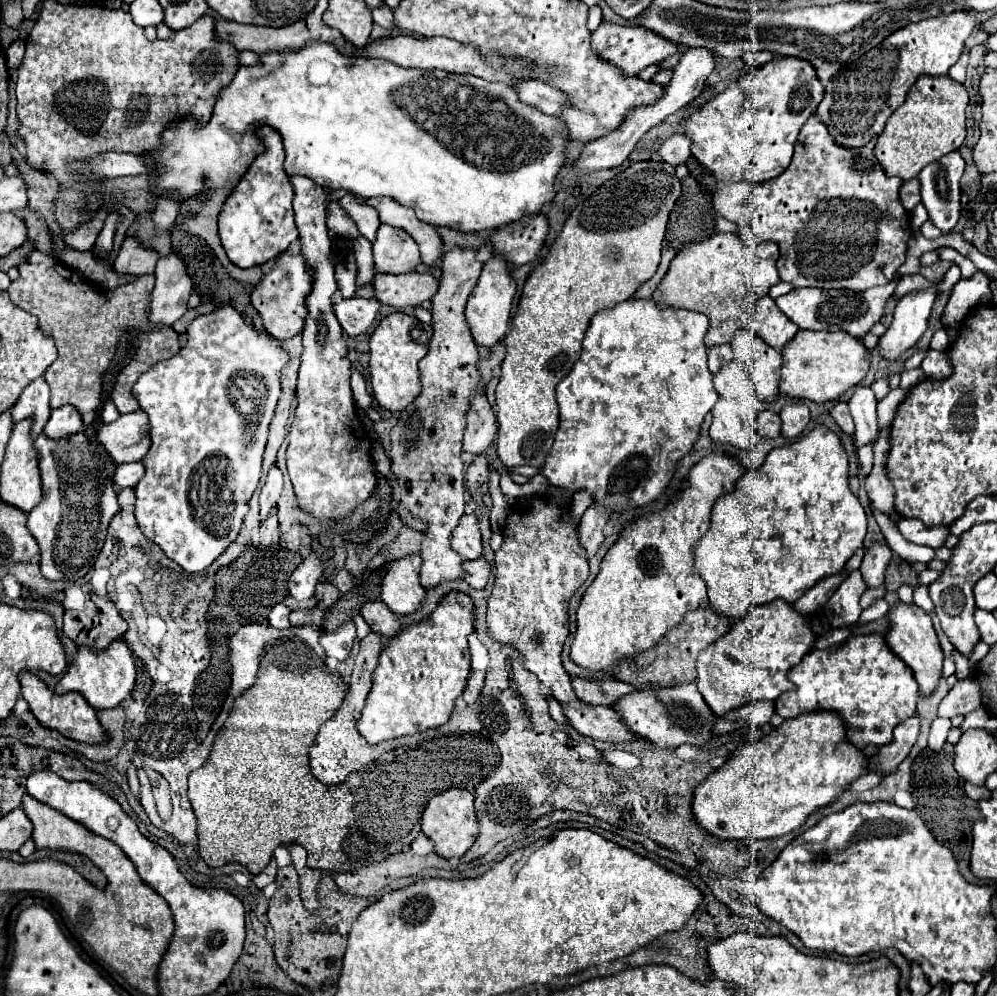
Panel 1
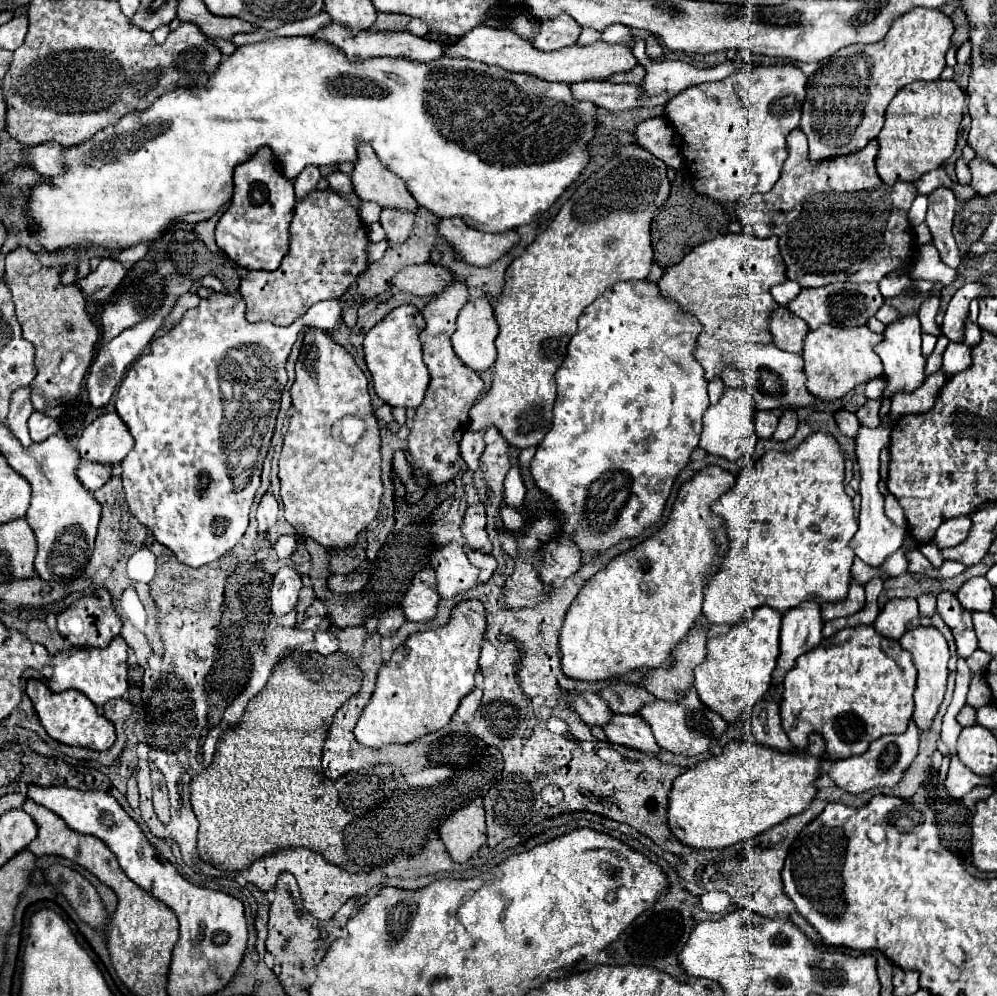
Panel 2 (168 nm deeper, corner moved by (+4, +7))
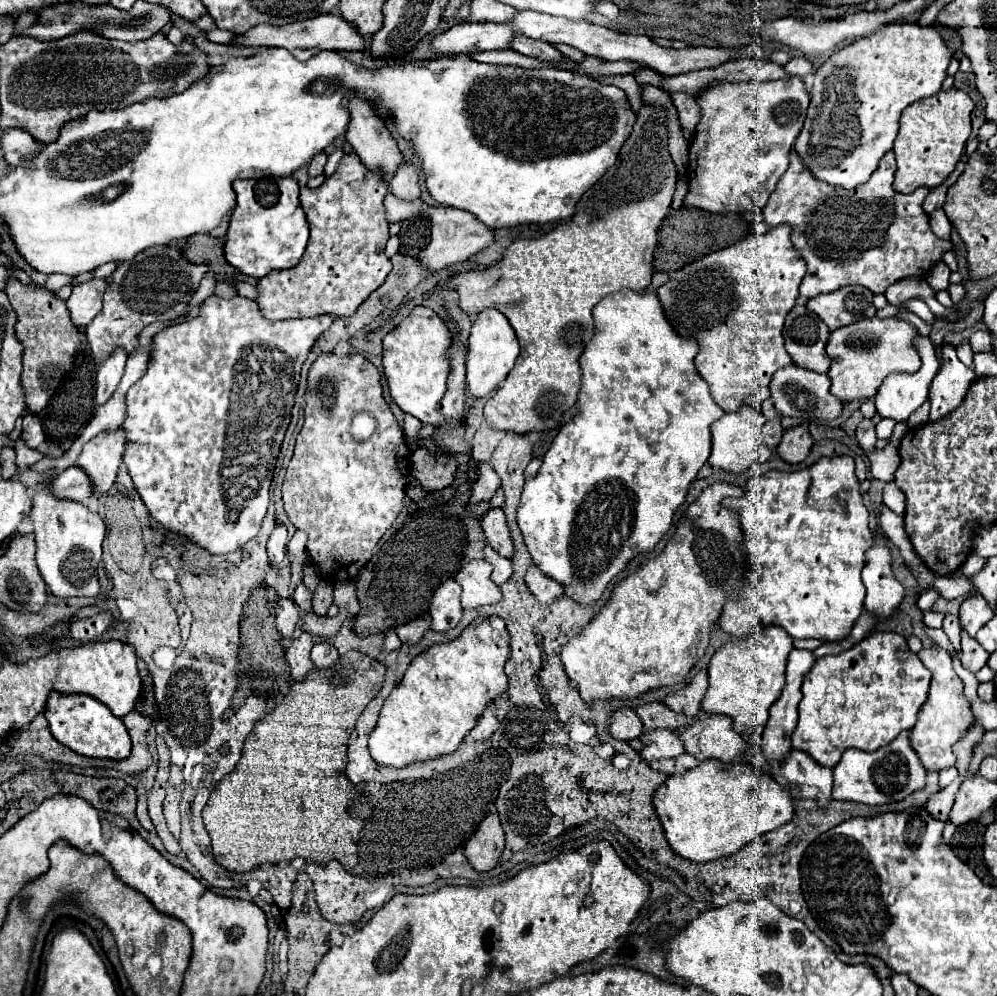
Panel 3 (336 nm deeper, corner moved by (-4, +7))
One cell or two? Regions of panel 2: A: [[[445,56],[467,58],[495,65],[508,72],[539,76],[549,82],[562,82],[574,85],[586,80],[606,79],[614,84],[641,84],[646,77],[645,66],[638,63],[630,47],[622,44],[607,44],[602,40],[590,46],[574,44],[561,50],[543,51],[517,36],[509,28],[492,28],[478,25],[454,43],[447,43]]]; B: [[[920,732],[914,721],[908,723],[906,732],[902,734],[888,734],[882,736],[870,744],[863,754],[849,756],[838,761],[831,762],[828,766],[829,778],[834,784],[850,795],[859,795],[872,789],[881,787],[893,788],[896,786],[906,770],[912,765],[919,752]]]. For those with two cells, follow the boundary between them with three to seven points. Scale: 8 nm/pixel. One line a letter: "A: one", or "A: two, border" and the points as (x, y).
A: two, border (638, 63), (626, 71), (612, 73), (606, 79)
B: one

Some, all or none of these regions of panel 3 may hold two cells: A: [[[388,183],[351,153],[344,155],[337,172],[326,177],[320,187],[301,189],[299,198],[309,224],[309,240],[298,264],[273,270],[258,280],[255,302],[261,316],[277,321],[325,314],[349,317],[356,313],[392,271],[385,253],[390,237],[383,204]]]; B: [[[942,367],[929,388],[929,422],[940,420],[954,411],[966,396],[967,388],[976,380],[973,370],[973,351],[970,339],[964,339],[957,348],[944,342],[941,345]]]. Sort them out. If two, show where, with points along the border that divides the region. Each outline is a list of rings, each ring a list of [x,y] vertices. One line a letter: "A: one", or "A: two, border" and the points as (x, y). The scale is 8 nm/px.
A: one
B: two, border (956, 348), (956, 355), (972, 369)

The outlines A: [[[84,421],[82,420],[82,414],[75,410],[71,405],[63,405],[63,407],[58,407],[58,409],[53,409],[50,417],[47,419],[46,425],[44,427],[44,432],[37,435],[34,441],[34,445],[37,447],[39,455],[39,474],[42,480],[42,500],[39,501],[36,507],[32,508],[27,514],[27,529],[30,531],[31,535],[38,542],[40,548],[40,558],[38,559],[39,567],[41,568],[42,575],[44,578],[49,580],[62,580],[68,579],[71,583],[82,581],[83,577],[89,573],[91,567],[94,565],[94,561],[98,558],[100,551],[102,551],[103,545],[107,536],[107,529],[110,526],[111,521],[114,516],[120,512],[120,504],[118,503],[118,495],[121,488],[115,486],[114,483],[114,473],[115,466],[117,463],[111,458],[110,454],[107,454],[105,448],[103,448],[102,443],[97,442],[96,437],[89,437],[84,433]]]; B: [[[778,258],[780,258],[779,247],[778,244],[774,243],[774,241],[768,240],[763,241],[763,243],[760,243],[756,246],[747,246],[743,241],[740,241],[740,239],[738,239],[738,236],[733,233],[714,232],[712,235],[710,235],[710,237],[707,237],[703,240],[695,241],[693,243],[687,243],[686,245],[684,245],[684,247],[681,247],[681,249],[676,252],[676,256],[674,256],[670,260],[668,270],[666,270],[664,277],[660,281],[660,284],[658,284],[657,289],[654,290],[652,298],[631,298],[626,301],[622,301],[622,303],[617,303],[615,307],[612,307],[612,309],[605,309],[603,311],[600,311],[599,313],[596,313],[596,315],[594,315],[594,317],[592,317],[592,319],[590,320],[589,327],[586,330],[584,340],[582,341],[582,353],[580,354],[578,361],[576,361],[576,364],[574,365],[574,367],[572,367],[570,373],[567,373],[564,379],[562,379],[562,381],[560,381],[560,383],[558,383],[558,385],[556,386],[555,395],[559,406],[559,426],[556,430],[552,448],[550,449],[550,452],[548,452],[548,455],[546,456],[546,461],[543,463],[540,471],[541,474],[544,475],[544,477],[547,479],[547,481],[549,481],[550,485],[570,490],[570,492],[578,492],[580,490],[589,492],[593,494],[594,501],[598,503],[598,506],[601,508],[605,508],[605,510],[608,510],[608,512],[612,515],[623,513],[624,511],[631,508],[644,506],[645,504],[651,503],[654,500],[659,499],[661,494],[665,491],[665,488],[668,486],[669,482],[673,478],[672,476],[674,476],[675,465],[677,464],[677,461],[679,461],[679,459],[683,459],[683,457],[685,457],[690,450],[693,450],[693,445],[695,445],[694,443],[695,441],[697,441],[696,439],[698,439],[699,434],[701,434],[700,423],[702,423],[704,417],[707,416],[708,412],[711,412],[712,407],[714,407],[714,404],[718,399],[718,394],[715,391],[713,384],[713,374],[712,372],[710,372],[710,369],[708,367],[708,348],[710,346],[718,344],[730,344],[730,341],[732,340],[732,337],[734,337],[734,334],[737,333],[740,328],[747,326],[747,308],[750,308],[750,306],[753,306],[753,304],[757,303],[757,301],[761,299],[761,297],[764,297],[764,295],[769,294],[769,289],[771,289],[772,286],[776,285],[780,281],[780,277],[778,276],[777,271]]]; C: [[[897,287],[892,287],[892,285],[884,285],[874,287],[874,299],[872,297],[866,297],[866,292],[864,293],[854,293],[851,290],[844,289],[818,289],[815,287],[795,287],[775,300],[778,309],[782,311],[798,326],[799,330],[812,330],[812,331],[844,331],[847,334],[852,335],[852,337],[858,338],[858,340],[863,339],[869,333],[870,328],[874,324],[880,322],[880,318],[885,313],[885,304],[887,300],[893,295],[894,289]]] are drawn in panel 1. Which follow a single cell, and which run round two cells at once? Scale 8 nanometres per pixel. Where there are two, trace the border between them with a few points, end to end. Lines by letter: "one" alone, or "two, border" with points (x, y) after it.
A: two, border (83, 431), (61, 438), (52, 438), (42, 432)
B: two, border (651, 299), (661, 306), (669, 304), (701, 312), (708, 319), (703, 339), (708, 347)
C: one

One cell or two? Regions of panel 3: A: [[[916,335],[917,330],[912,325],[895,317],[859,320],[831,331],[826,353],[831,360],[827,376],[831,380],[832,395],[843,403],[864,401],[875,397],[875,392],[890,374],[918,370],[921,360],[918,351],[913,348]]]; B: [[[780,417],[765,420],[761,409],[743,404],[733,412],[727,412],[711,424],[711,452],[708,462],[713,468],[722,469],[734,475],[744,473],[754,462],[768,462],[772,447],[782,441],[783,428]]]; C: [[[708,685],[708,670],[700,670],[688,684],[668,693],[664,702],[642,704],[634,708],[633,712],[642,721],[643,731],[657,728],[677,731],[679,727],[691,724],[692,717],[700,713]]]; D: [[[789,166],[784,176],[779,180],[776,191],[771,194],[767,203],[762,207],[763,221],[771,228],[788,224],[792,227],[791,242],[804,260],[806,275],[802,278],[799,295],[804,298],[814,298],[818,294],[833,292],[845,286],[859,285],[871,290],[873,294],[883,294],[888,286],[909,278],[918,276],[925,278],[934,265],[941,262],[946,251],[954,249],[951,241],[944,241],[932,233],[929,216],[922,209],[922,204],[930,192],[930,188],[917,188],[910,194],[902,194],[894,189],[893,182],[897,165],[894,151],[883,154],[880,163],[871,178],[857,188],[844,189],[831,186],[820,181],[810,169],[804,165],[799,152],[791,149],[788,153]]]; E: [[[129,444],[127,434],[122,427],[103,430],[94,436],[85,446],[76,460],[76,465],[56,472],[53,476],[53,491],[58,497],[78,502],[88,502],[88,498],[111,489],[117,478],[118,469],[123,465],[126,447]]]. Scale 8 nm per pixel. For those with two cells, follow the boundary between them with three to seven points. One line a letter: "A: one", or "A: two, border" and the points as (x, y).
A: one
B: two, border (765, 420), (761, 427), (761, 435), (764, 442), (770, 447)
C: two, border (663, 703), (677, 713), (682, 713), (691, 718)
D: one
E: two, border (74, 465), (77, 465), (89, 477), (95, 493)

